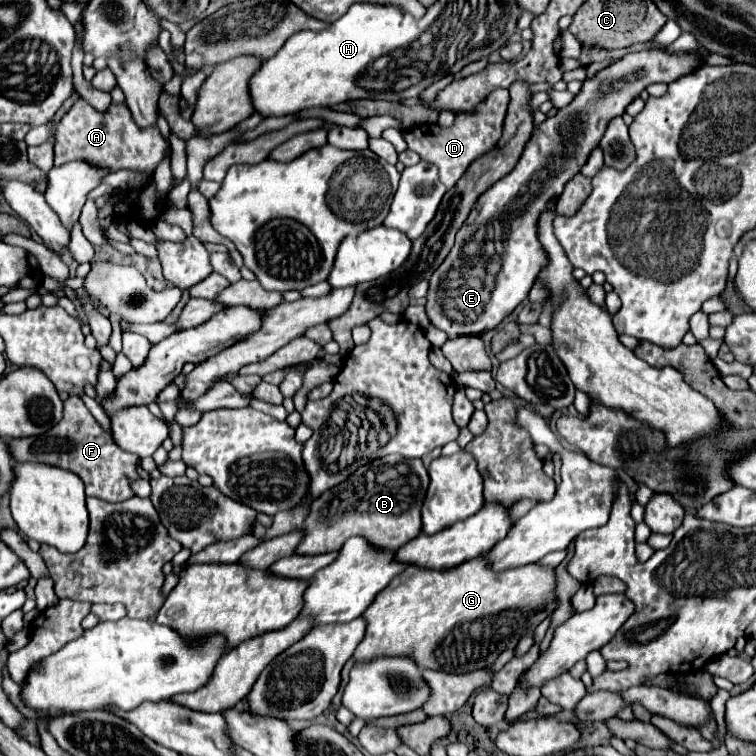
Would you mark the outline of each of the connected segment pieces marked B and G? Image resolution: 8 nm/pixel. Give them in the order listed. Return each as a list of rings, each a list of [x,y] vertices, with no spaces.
[[[386,455],[368,463],[368,467],[358,469],[346,481],[324,491],[310,505],[310,513],[304,519],[304,535],[296,547],[296,555],[322,555],[332,553],[342,547],[342,543],[350,537],[364,537],[372,547],[380,551],[396,551],[400,545],[420,535],[420,507],[426,497],[430,477],[422,463],[422,459],[404,459],[402,455]]]
[[[480,557],[448,571],[408,567],[396,575],[384,591],[376,595],[376,599],[364,611],[362,619],[368,623],[366,635],[356,647],[352,659],[354,663],[368,663],[378,657],[410,657],[420,669],[434,669],[444,673],[464,673],[476,671],[480,667],[490,667],[498,657],[498,641],[500,651],[516,647],[518,639],[528,633],[528,627],[538,625],[552,613],[556,607],[554,587],[554,569],[536,563],[532,567],[514,567],[512,571],[500,571],[500,575],[492,575],[492,571],[480,563]]]

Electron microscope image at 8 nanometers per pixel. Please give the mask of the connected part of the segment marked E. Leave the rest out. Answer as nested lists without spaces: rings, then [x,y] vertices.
[[[662,49],[628,53],[592,79],[586,79],[568,107],[548,117],[542,125],[536,125],[520,163],[480,195],[464,227],[458,231],[448,259],[432,273],[426,295],[426,313],[432,325],[454,339],[492,331],[508,317],[528,297],[542,263],[546,263],[546,253],[536,239],[538,215],[544,209],[554,211],[556,195],[580,171],[584,159],[588,159],[588,151],[602,139],[608,119],[622,115],[626,105],[650,83],[670,83],[690,69],[694,71],[700,63],[696,55],[668,55]]]

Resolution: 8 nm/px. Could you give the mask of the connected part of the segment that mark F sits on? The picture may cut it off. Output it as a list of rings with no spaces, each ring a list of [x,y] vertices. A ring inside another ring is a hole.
[[[70,395],[64,401],[64,417],[62,421],[46,431],[40,437],[22,437],[22,439],[10,439],[10,453],[14,461],[40,461],[40,463],[50,463],[64,467],[72,473],[76,473],[84,485],[86,485],[86,495],[104,499],[104,501],[124,501],[132,497],[130,491],[130,481],[138,479],[136,473],[136,463],[138,457],[120,449],[116,441],[112,439],[110,433],[106,433],[96,419],[90,415],[86,409],[84,401],[76,395]],[[82,409],[82,415],[80,415]]]

